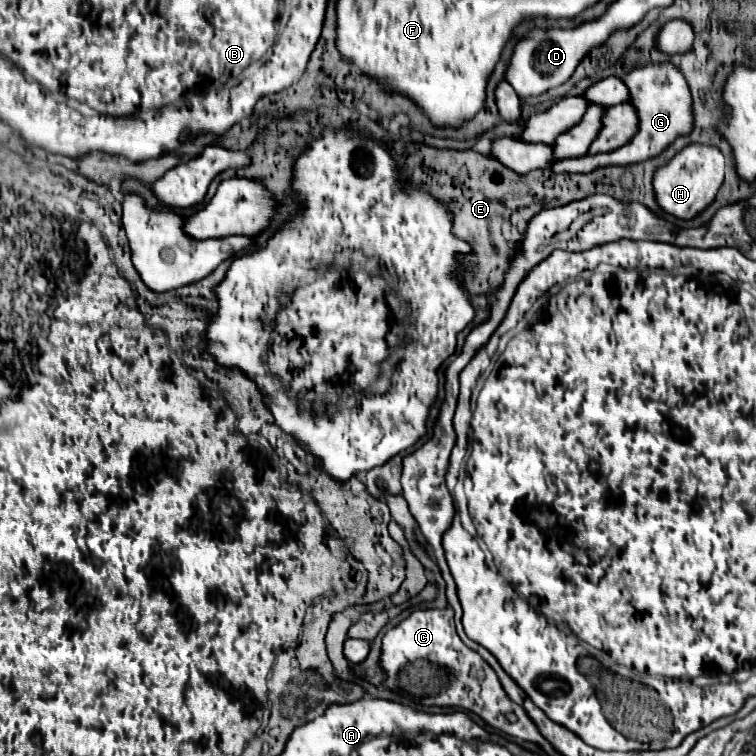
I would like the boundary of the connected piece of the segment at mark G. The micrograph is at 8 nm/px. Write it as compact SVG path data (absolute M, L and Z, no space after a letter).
M650 63L646 67L638 67L624 77L624 85L630 91L630 103L636 107L638 115L638 131L628 141L628 145L600 153L596 157L578 157L578 159L564 159L556 161L550 169L554 173L588 173L596 171L596 167L608 165L632 165L648 161L650 157L660 155L674 139L680 135L688 135L692 131L692 99L690 89L686 85L684 75L672 63Z

